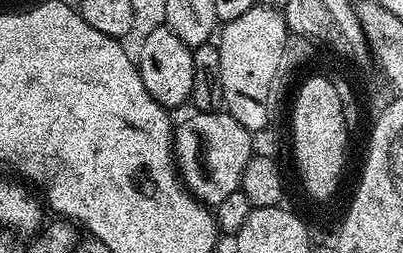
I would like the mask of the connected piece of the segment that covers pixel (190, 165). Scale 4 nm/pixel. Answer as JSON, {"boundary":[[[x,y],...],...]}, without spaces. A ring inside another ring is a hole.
{"boundary":[[[225,111],[217,113],[195,112],[174,131],[174,156],[183,185],[190,190],[191,197],[207,207],[216,207],[228,199],[228,195],[239,192],[244,167],[248,167],[255,152],[250,142],[251,130],[236,123],[236,119]]]}

